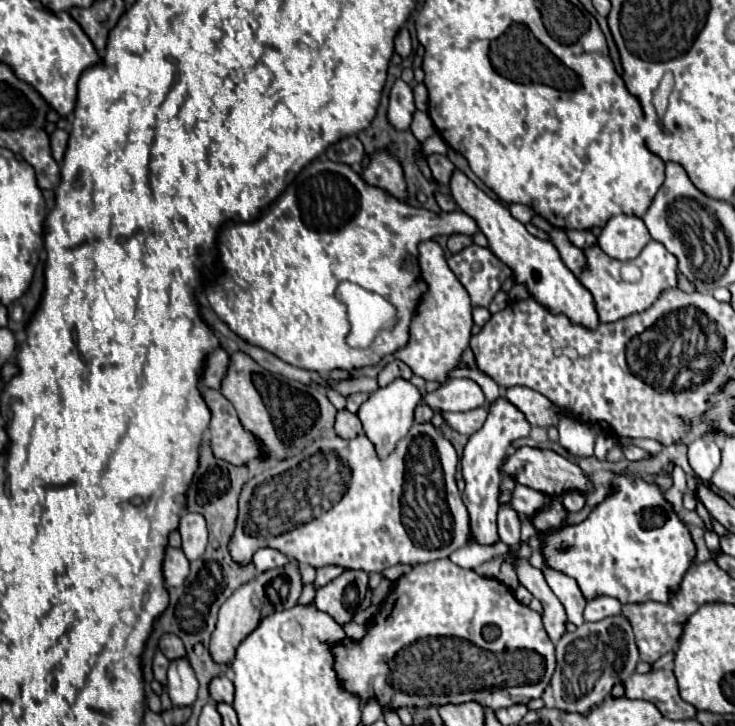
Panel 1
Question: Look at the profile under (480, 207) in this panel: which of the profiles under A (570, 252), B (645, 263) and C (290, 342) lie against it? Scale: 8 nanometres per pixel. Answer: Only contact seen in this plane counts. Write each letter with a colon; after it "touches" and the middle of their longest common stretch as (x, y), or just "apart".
A: touches (562, 260)
B: touches (591, 298)
C: touches (470, 216)

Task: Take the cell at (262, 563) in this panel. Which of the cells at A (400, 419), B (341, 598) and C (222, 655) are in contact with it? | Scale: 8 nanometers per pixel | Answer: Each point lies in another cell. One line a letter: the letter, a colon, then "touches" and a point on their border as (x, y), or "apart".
A: apart
B: apart
C: touches (275, 567)

